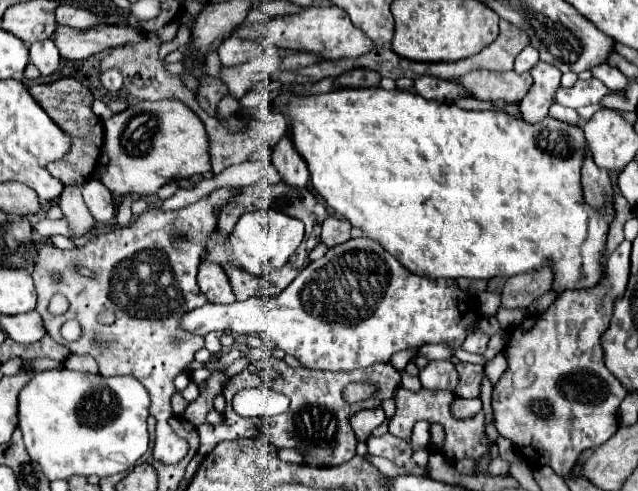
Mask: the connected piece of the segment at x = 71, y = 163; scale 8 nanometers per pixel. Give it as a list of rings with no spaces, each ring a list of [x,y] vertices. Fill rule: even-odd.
[[[61,78],[57,82],[51,82],[51,84],[37,84],[37,86],[31,86],[29,92],[33,94],[33,98],[41,104],[41,108],[51,116],[51,120],[71,136],[71,152],[59,160],[59,162],[53,162],[47,166],[47,170],[63,180],[67,186],[69,184],[77,184],[77,186],[83,186],[91,174],[95,172],[97,168],[97,162],[99,162],[99,154],[101,154],[101,148],[103,148],[103,122],[93,114],[91,110],[91,104],[93,104],[93,94],[87,86],[83,86],[81,82],[73,80],[73,78]]]

